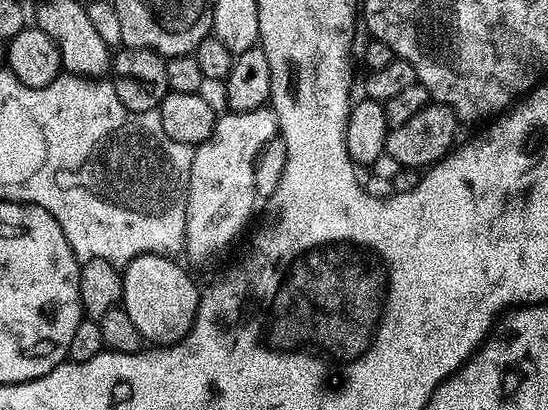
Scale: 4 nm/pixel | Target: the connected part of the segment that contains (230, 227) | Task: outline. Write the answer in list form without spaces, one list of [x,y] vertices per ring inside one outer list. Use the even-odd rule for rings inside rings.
[[[267,105],[248,112],[233,110],[221,113],[212,135],[193,149],[184,237],[187,257],[202,258],[228,245],[243,232],[252,209],[258,203],[254,188],[256,158],[264,145],[277,134],[276,112]]]

